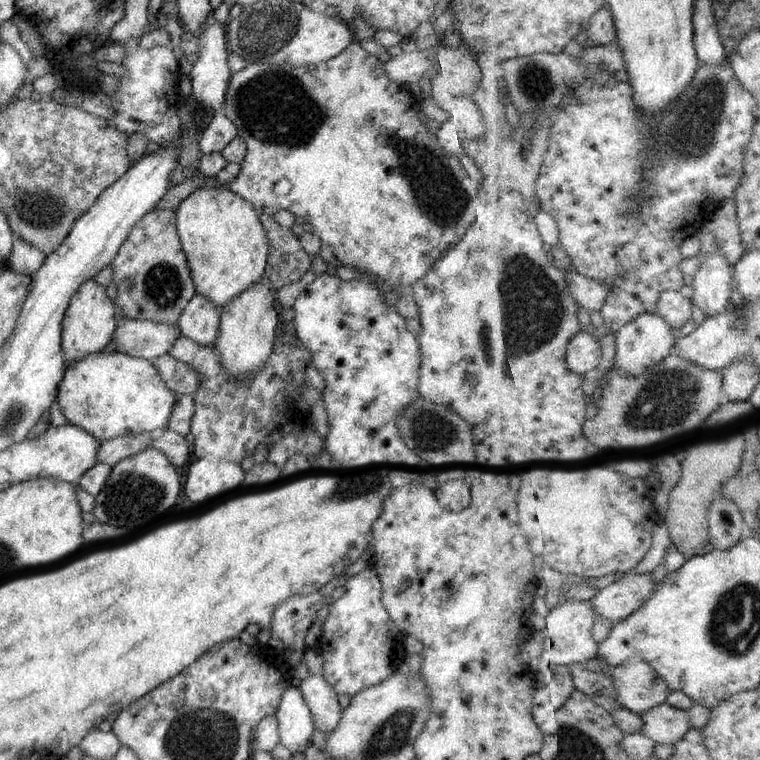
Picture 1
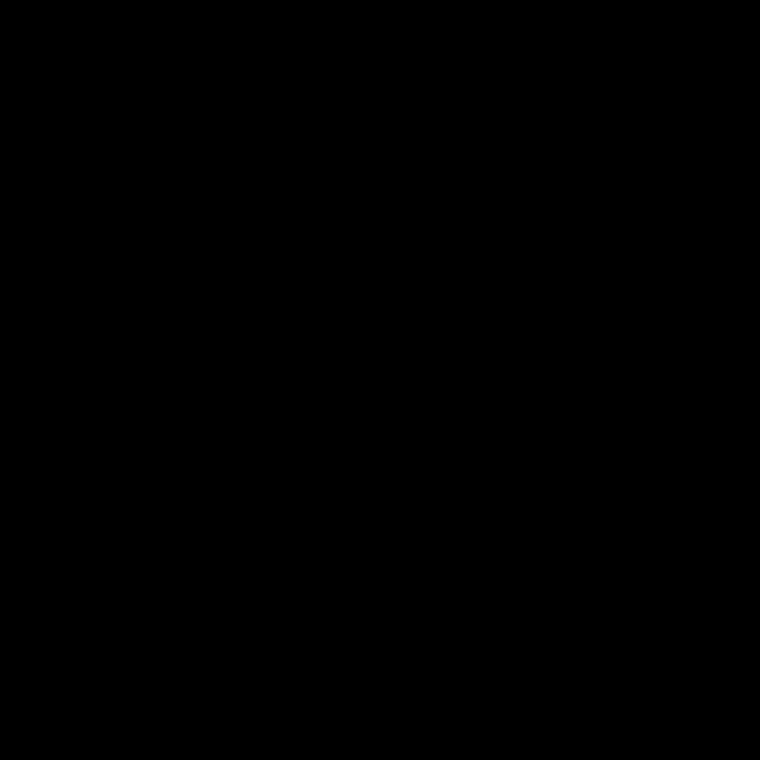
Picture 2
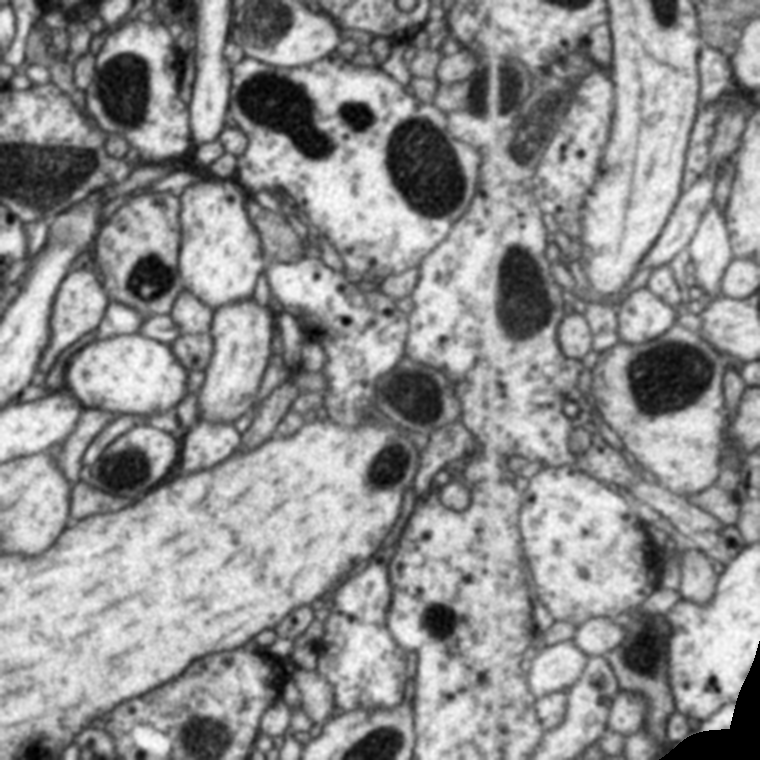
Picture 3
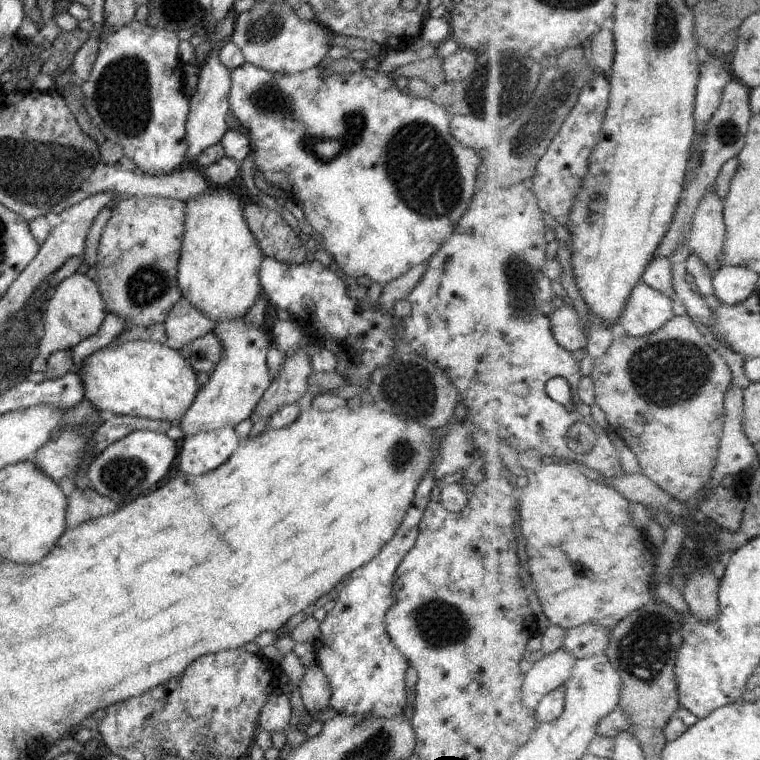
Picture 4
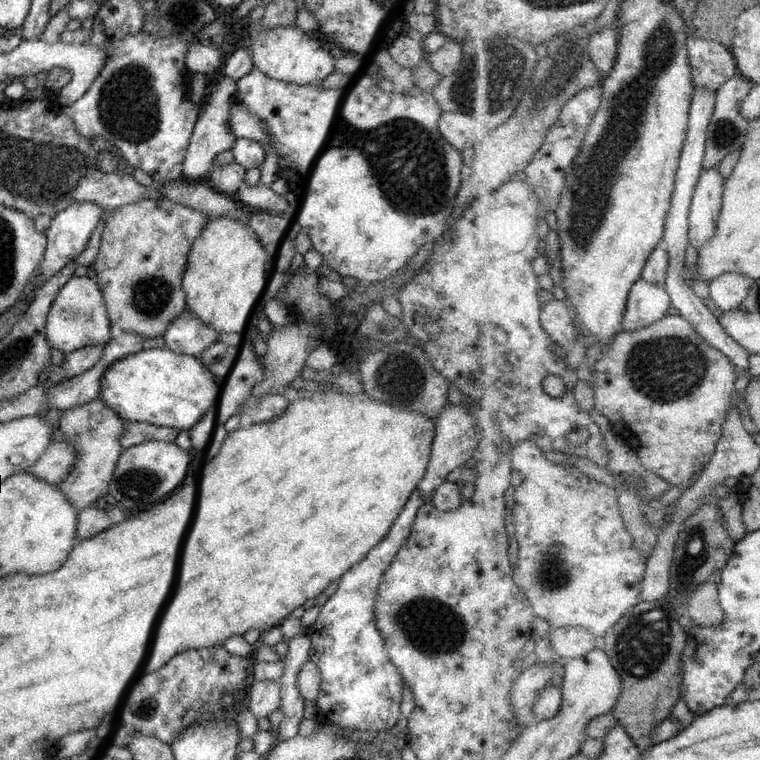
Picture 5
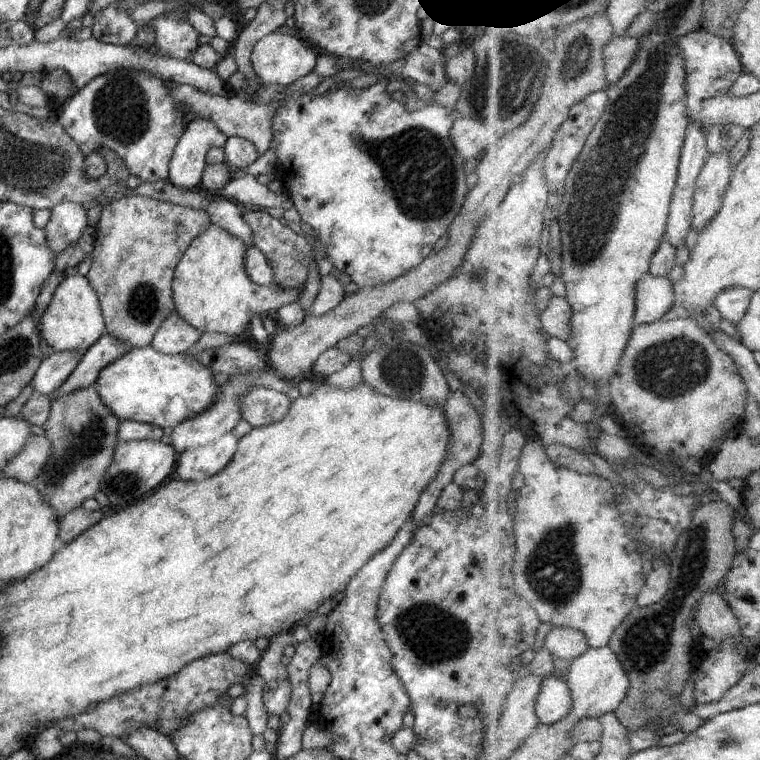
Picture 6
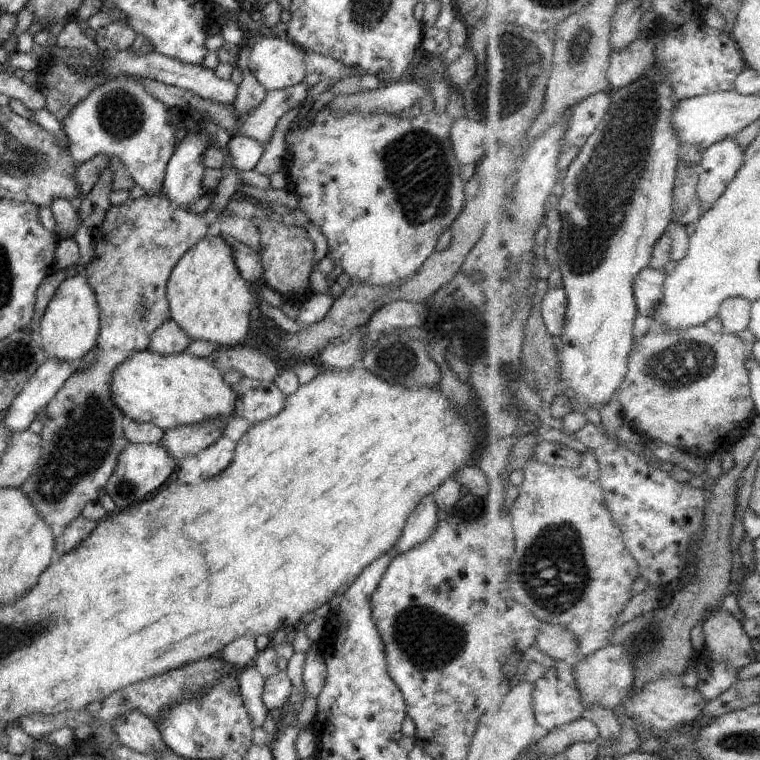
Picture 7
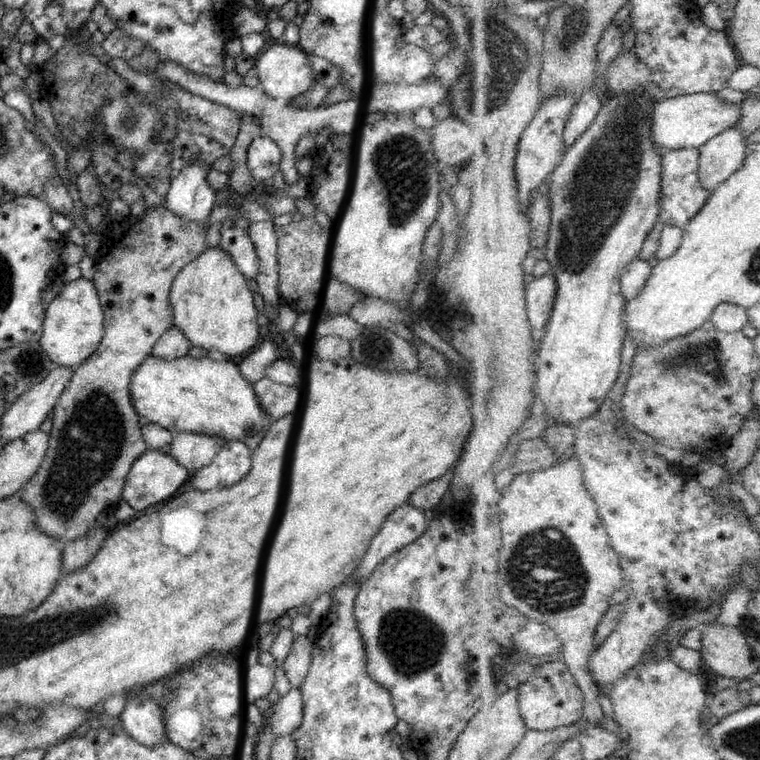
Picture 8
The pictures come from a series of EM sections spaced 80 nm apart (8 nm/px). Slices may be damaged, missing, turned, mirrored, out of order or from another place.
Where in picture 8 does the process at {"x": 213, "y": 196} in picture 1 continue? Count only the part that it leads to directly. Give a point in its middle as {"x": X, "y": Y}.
{"x": 210, "y": 303}

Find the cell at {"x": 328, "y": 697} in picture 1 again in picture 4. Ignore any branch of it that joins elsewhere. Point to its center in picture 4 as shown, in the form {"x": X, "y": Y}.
{"x": 315, "y": 690}

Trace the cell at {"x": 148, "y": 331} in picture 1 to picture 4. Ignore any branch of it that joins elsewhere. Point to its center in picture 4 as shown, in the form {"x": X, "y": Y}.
{"x": 112, "y": 326}

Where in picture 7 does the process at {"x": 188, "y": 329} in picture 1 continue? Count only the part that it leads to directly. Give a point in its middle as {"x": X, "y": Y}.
{"x": 169, "y": 339}

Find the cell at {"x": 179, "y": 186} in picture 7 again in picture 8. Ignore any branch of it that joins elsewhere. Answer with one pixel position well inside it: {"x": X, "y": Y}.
{"x": 189, "y": 197}

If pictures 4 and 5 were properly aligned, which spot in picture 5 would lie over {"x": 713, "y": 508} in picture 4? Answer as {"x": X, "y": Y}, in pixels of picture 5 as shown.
{"x": 711, "y": 507}

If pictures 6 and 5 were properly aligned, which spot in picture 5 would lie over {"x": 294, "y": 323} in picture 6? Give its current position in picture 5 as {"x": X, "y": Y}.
{"x": 284, "y": 319}

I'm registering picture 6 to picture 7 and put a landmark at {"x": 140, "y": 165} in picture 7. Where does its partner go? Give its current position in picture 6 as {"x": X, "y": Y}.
{"x": 140, "y": 165}

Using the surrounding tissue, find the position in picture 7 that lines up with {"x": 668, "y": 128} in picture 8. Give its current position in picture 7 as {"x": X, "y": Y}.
{"x": 675, "y": 129}

